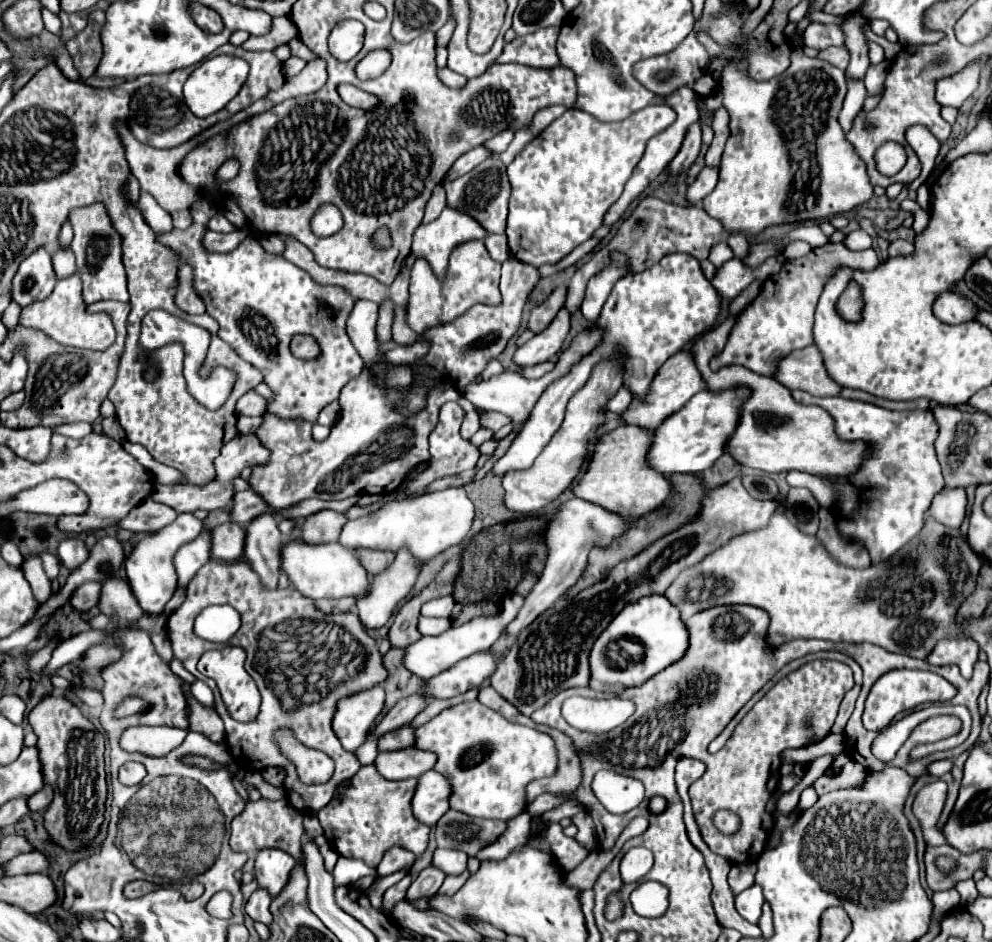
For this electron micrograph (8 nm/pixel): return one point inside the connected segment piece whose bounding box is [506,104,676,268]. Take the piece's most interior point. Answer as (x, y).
(563, 182)

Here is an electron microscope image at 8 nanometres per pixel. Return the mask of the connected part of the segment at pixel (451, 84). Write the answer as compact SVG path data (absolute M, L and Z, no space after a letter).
M448 68L438 70L438 74L440 74L440 80L442 80L448 88L462 88L462 86L466 86L466 78L454 74L454 72L448 70Z

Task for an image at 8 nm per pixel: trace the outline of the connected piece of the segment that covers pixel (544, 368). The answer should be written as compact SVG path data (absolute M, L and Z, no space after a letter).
M542 362L542 364L536 364L536 366L530 366L526 370L522 370L522 376L524 378L542 378L544 374L548 374L550 370L554 368L554 362Z

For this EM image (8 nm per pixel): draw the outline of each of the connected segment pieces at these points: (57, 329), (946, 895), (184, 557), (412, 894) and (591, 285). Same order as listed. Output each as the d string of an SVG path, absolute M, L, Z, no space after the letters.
M72 274L68 278L58 280L56 288L46 300L32 302L22 310L20 324L44 330L50 334L54 340L60 344L76 346L76 348L90 348L90 350L104 350L114 342L114 328L104 326L104 316L102 314L90 314L86 310L86 304L82 302L82 280L80 274Z
M954 888L952 890L944 890L944 892L934 892L932 904L934 904L934 916L942 918L948 910L952 910L954 906L960 904L960 894Z
M204 528L202 534L176 552L176 573L178 586L187 586L194 574L212 558L212 530Z
M436 866L424 868L420 872L420 876L412 882L412 886L408 890L408 898L410 900L418 900L418 898L430 898L430 896L434 896L440 890L440 886L442 886L444 876L446 874L442 870L438 870Z
M610 266L606 268L604 272L596 274L594 278L590 278L588 282L588 288L586 288L586 296L584 296L584 302L582 302L582 314L588 322L596 322L598 316L600 316L600 310L614 286L614 282L618 278L622 278L624 270L620 270L624 266Z

